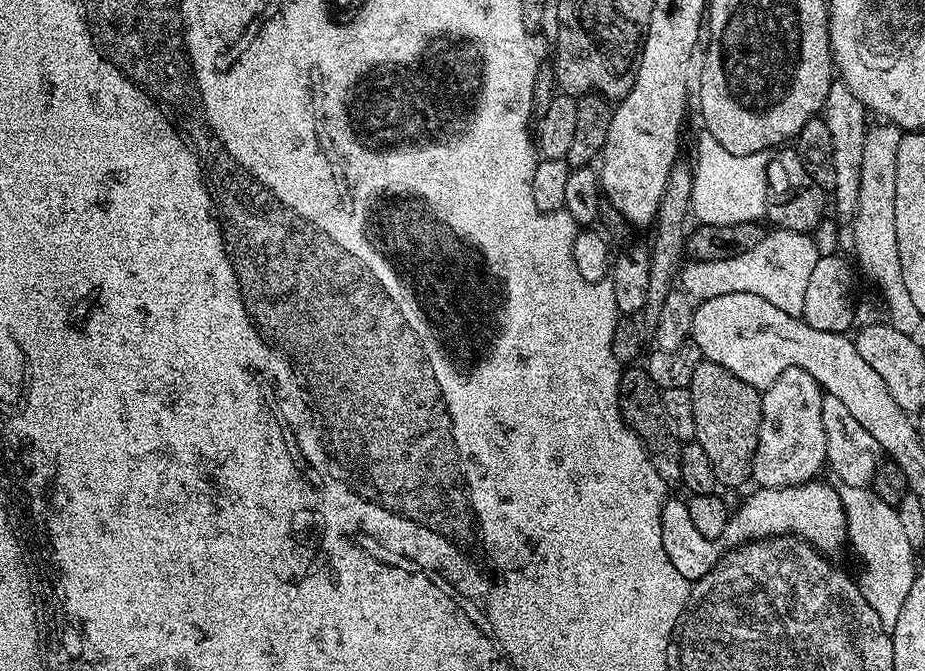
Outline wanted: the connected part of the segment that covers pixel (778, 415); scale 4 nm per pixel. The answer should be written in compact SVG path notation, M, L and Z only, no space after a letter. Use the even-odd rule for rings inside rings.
M791 368L762 392L762 426L752 463L752 480L761 488L797 488L817 479L825 467L826 430L822 424L825 393L820 383L801 368Z

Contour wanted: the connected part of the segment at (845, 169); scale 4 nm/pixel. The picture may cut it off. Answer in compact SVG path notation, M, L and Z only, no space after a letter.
M833 82L822 109L822 118L830 129L830 142L834 142L834 182L836 187L836 212L841 221L853 219L858 210L860 193L860 163L864 155L866 134L870 127L870 116L862 101L842 82Z

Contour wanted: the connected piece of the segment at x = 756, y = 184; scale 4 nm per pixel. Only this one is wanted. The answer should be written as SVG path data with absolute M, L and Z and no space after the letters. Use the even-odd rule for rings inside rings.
M707 130L701 131L696 144L696 164L692 168L693 196L691 215L701 225L730 226L738 222L759 221L767 213L768 152L755 152L749 156L730 154Z

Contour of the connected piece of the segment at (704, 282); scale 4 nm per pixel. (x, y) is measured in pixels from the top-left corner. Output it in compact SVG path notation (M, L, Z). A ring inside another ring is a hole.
M772 230L754 250L746 250L746 254L721 260L692 260L679 270L679 287L696 302L718 298L718 294L758 294L758 298L766 298L766 302L778 306L778 310L795 316L798 312L796 240L797 233Z

